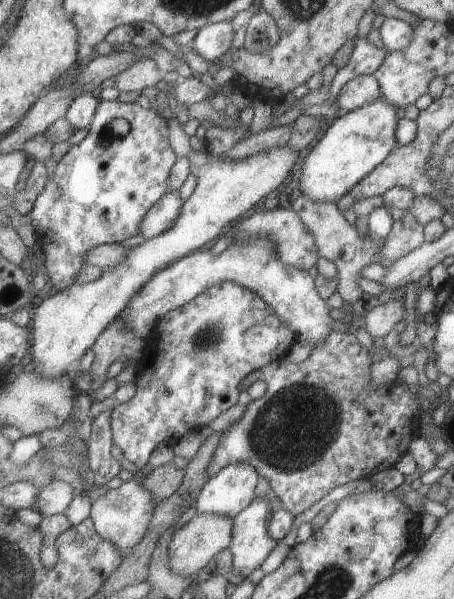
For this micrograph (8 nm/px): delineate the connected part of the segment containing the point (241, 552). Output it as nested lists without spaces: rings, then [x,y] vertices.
[[[267,495],[267,498],[260,501],[252,499],[252,502],[232,519],[231,539],[228,547],[232,561],[231,573],[235,575],[241,575],[243,578],[251,575],[265,561],[265,558],[277,543],[268,534],[268,529],[265,529],[267,527],[267,513],[269,513],[270,508],[268,506],[270,496]]]

